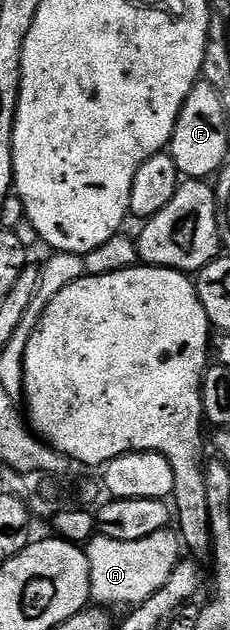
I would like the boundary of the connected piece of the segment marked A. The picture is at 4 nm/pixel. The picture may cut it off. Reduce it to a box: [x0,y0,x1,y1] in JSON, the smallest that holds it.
[84,534,180,608]

